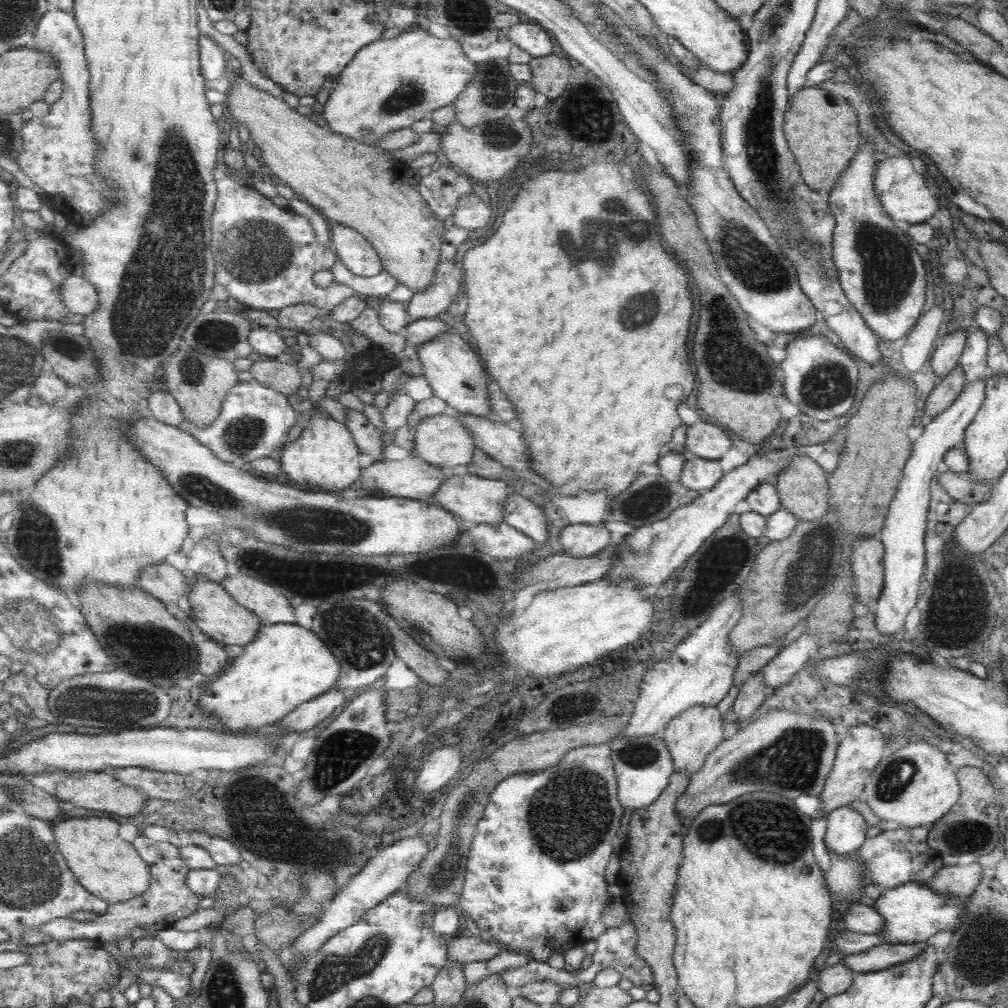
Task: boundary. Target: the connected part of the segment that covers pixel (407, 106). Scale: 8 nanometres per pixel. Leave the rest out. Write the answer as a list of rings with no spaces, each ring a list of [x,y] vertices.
[[[421,28],[401,32],[401,36],[391,40],[373,42],[355,56],[355,62],[347,66],[347,70],[341,74],[341,80],[333,86],[329,100],[323,106],[323,118],[327,122],[327,130],[335,130],[357,142],[379,146],[385,136],[411,128],[417,120],[429,118],[435,110],[443,110],[445,106],[455,104],[459,96],[467,90],[467,86],[477,78],[479,74],[477,70],[479,64],[475,64],[465,54],[465,44],[461,40],[435,38]]]

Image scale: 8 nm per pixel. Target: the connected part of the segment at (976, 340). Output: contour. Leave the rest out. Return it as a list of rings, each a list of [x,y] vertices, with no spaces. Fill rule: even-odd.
[[[975,328],[971,334],[967,334],[965,338],[965,348],[961,352],[959,364],[965,376],[965,384],[971,384],[975,380],[981,380],[983,376],[987,376],[987,340],[989,334]]]

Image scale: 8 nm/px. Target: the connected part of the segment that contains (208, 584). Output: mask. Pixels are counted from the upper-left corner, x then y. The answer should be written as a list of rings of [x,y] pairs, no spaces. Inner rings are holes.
[[[197,578],[197,582],[191,586],[187,600],[189,600],[189,608],[193,610],[191,612],[193,622],[203,630],[203,634],[207,634],[211,640],[217,640],[223,646],[245,648],[251,642],[255,642],[255,638],[259,636],[259,630],[263,628],[261,618],[253,610],[243,606],[239,600],[235,600],[231,592],[219,582]]]

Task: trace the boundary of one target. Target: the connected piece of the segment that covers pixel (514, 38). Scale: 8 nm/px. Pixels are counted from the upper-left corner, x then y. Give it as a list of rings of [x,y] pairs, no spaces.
[[[517,24],[509,30],[509,40],[523,48],[531,58],[545,58],[551,56],[555,44],[553,36],[539,24]]]

